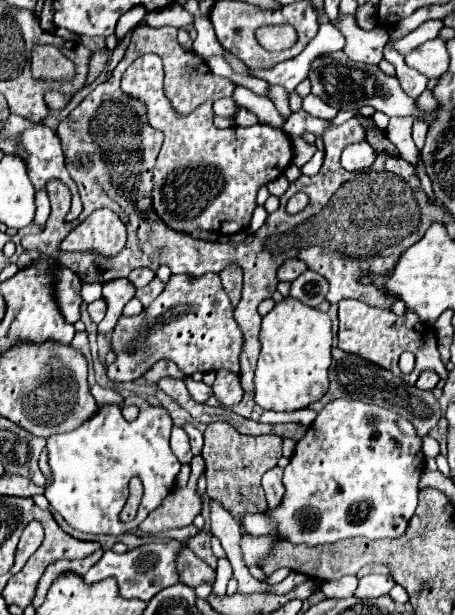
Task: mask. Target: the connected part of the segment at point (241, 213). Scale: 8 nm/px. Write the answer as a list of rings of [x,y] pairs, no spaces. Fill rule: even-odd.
[[[156,54],[136,58],[122,76],[122,90],[148,106],[148,124],[164,133],[164,144],[154,166],[152,202],[156,214],[170,228],[188,234],[198,228],[228,236],[246,230],[256,208],[256,190],[278,178],[292,160],[290,138],[268,124],[220,130],[214,126],[210,100],[192,114],[180,116],[164,96],[162,80],[162,60]]]

